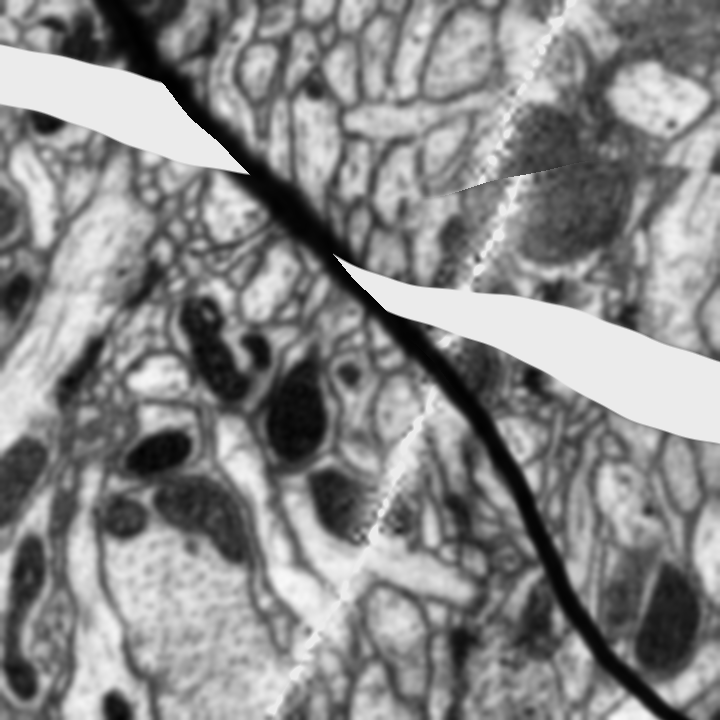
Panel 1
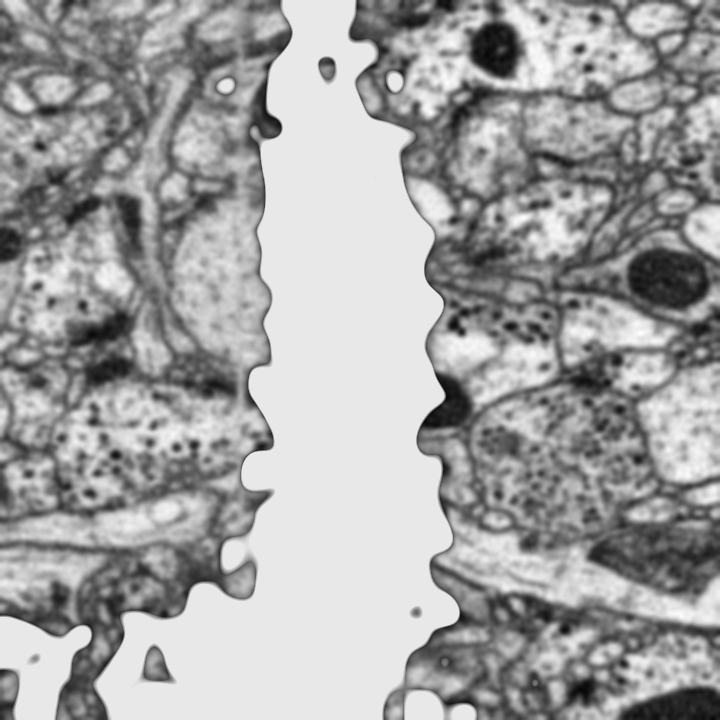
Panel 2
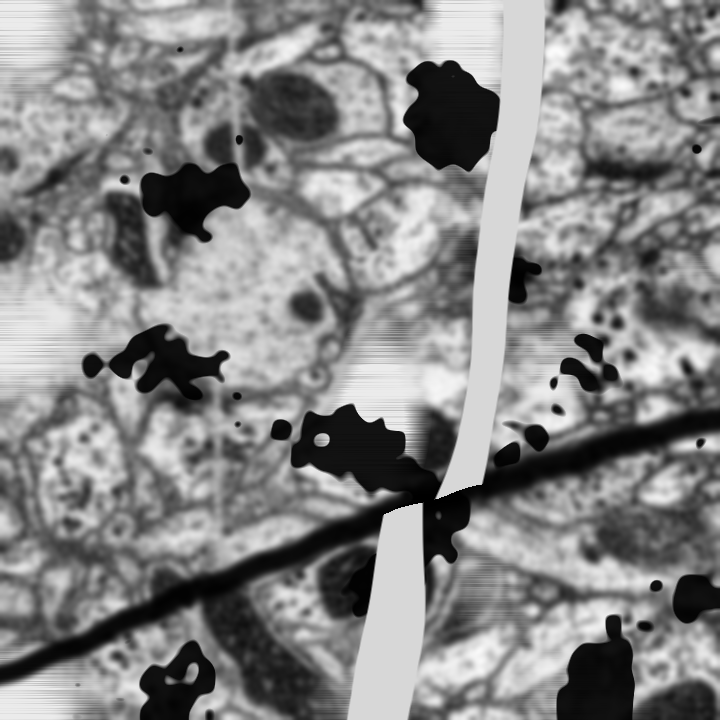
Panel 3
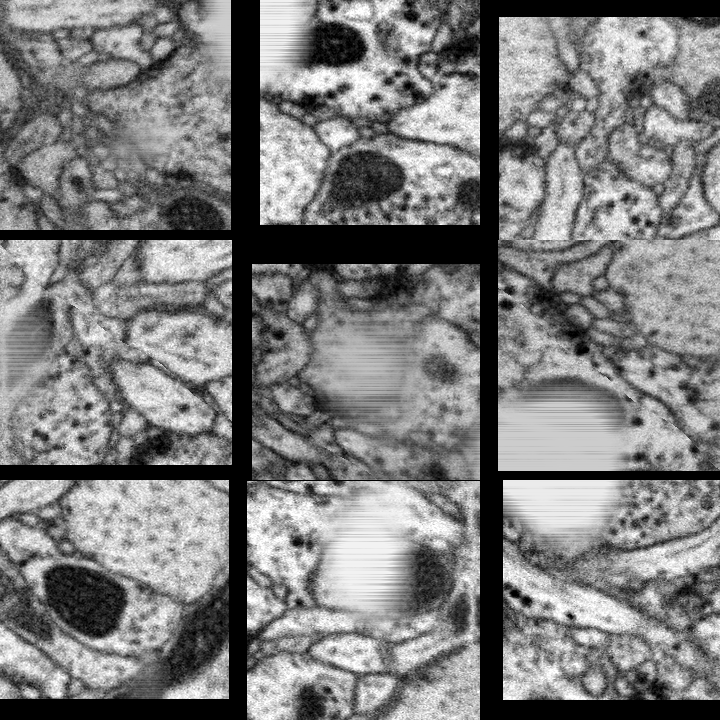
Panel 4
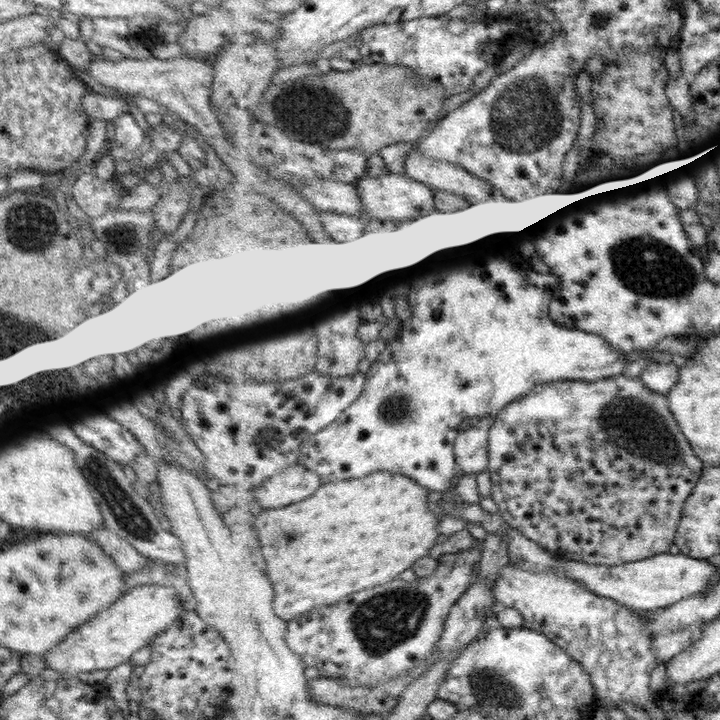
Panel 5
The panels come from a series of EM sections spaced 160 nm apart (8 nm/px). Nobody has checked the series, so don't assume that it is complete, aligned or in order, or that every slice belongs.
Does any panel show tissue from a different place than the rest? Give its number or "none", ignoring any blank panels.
1

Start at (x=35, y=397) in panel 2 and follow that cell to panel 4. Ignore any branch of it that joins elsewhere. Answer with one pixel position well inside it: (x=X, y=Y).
(x=649, y=165)

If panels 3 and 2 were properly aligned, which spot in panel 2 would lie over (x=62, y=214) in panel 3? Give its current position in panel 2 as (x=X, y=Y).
(x=72, y=213)

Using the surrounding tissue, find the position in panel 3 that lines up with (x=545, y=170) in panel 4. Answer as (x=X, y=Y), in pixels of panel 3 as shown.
(x=154, y=421)

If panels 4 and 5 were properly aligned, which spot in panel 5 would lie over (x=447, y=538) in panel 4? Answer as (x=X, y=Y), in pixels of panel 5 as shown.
(x=267, y=65)

